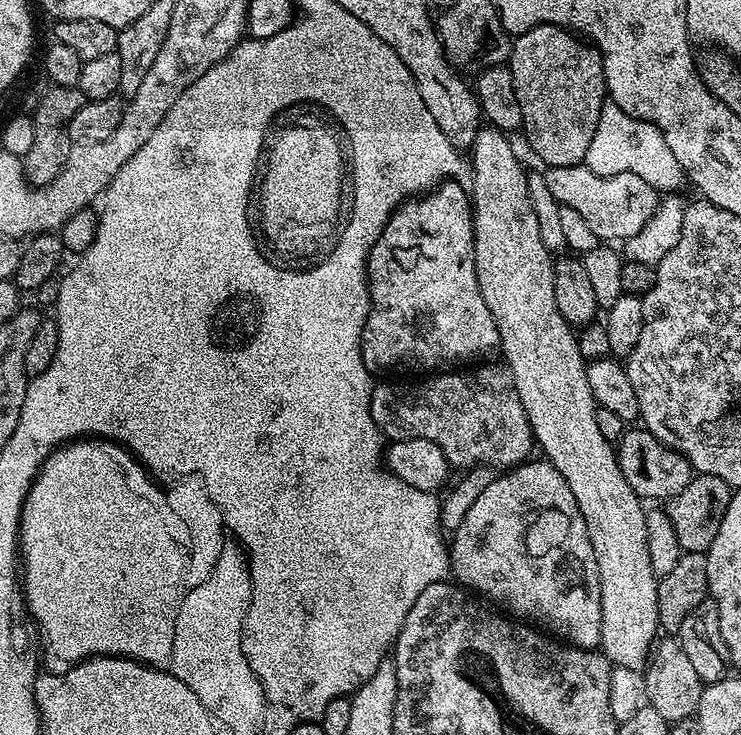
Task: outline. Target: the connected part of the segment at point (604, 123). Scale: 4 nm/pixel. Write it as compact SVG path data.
M605 103L602 110L602 118L598 118L598 130L594 130L594 142L590 142L590 150L586 154L584 164L594 174L599 176L613 176L614 174L638 174L642 182L650 182L650 186L664 194L672 194L677 191L680 183L685 183L686 177L678 158L674 158L674 150L666 146L666 138L655 124L648 124L644 120L634 118L626 114L616 104Z

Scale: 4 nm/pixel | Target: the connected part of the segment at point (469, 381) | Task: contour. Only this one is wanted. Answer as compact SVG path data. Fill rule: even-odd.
M507 367L480 368L471 376L468 370L444 370L427 378L416 378L413 384L380 384L372 390L370 414L380 427L381 433L389 441L426 438L434 442L446 454L453 469L468 470L477 463L474 453L482 454L482 461L488 466L501 464L501 469L508 470L521 465L529 459L528 451L534 448L532 427L526 418L526 410L516 393L512 373Z

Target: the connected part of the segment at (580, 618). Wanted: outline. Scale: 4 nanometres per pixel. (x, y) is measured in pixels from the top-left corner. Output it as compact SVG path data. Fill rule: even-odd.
M532 458L528 462L532 466L532 480L528 480L528 492L524 492L524 484L520 484L520 480L512 480L510 470L504 474L508 478L508 484L504 484L504 488L508 488L508 492L500 492L500 488L496 488L496 481L493 478L490 486L486 486L488 492L482 490L484 500L479 498L474 501L474 506L470 506L470 510L466 514L466 518L462 518L462 522L450 536L450 572L461 585L467 586L469 589L477 588L484 596L489 596L492 600L497 600L501 604L501 609L507 610L509 613L515 614L520 618L527 618L529 621L541 620L545 624L545 629L551 630L557 637L566 638L567 643L578 647L596 650L600 648L600 635L602 634L602 602L600 601L600 579L598 578L598 564L594 558L594 546L590 542L590 534L586 522L582 518L582 514L578 510L578 502L574 502L574 494L570 490L570 486L566 486L566 478L562 478L562 474L556 472L553 464L549 464L543 458ZM536 488L540 488L540 500L544 500L544 492L552 492L552 496L548 496L548 500L544 500L544 504L548 504L548 508L552 508L552 512L544 512L544 504L536 504ZM492 496L496 496L496 500L500 500L500 496L504 496L504 500L508 500L508 504L492 504ZM520 500L532 500L532 504L536 504L536 508L540 508L540 516L536 516L536 508L528 508L528 512L532 512L532 516L520 516L520 508L516 508L516 504L520 504Z

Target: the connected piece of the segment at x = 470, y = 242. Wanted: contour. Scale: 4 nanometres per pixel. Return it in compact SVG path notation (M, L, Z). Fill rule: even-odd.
M449 178L435 190L421 195L419 198L405 199L404 203L392 213L392 217L384 222L380 237L368 251L368 298L370 307L368 320L364 323L364 332L360 335L360 353L362 362L368 367L369 373L376 372L416 372L412 374L428 374L433 370L444 370L449 366L464 366L467 360L476 360L487 352L497 351L500 348L500 335L498 326L486 310L486 302L478 290L476 277L476 242L472 231L472 205L469 193L460 184L455 184L455 179Z

